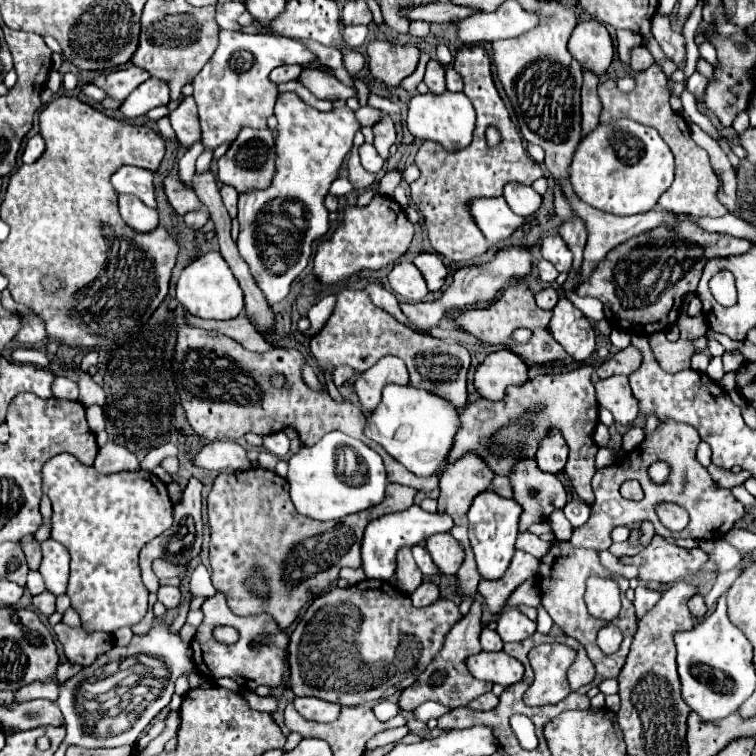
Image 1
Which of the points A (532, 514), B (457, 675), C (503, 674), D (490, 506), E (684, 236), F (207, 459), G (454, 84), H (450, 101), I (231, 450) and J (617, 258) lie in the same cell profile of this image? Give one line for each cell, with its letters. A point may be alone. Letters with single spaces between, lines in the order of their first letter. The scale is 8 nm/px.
A
B
C
D
E J
F I
G
H

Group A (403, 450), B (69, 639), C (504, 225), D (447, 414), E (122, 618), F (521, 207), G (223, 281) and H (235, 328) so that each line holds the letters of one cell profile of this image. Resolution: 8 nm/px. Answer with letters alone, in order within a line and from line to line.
A D
B
C
E
F
G
H

